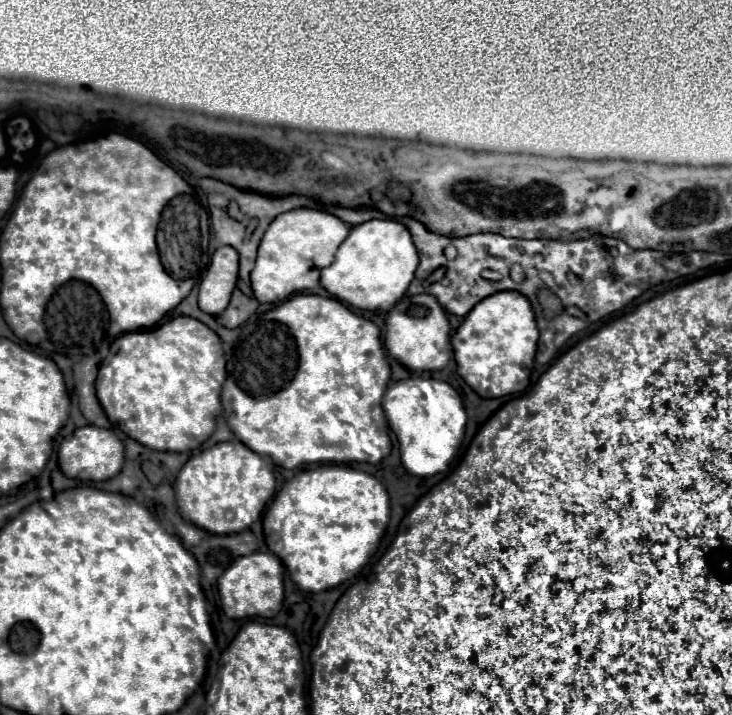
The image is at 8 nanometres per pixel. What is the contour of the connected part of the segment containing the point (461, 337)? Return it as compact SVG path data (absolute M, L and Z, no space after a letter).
M498 292L478 302L452 336L458 374L480 398L520 394L530 384L538 328L530 302L518 292Z

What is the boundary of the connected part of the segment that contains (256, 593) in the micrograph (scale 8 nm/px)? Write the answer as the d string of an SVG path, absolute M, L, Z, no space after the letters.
M252 552L234 560L230 568L218 578L218 592L222 600L222 610L228 618L240 620L250 616L260 618L274 618L280 612L282 598L284 598L284 584L282 584L282 562L272 552Z

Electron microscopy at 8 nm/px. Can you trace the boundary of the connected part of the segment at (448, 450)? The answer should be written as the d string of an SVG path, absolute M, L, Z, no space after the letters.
M406 378L392 382L384 394L382 408L386 412L390 430L400 444L402 466L414 476L434 476L446 472L458 454L464 438L466 412L458 392L434 378Z

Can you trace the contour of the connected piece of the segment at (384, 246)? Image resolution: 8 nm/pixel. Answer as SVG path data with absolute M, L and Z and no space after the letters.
M370 220L352 226L334 262L322 270L320 284L338 300L360 310L388 312L408 290L418 266L418 252L410 232L396 220Z

